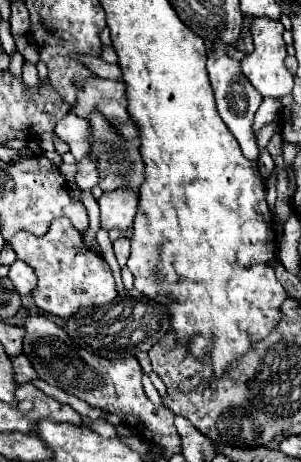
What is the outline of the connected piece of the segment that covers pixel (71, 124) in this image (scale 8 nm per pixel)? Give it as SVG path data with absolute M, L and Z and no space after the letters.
M70 112L66 118L62 118L56 124L54 132L56 132L56 136L60 136L70 146L70 152L74 154L76 163L90 152L90 140L86 140L86 136L90 136L88 120L78 118L76 114Z

